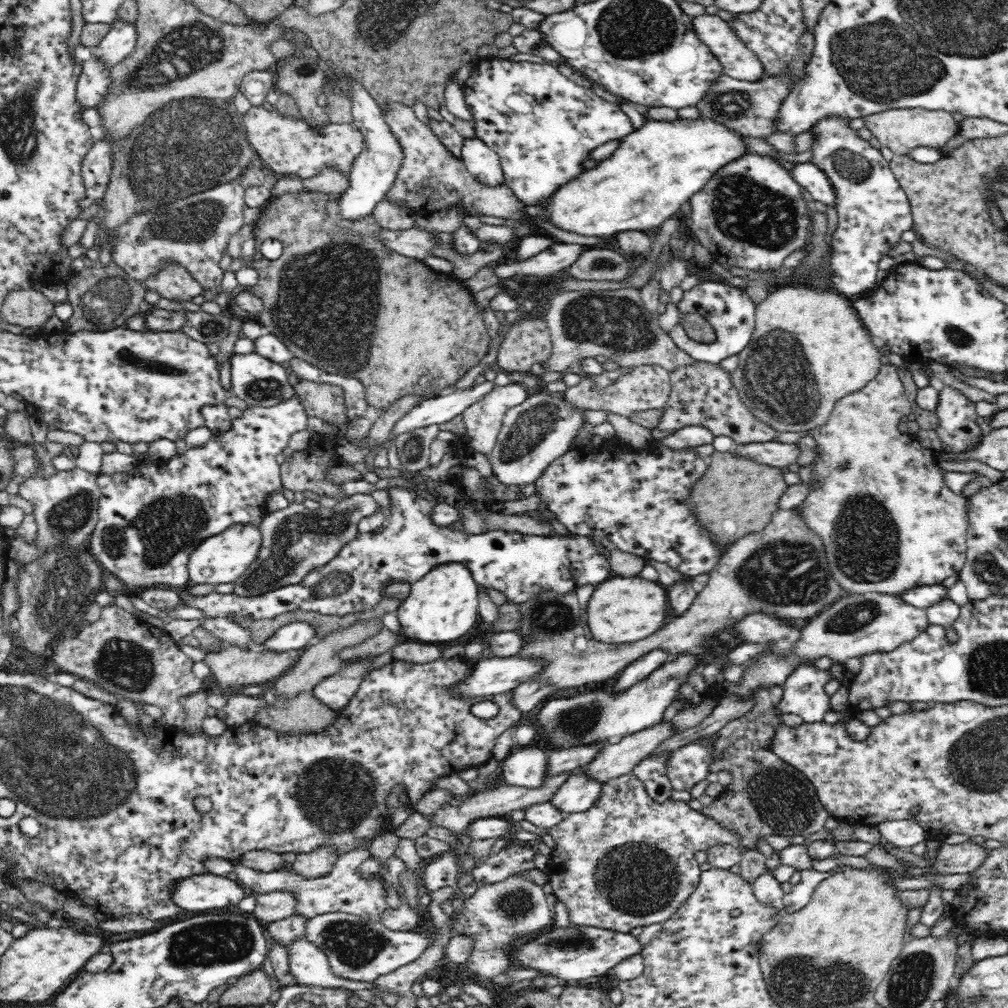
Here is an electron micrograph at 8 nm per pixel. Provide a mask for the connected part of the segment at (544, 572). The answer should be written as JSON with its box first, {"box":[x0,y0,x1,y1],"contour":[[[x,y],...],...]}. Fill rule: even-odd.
{"box":[178,485,613,622],"contour":[[[394,485],[389,486],[386,492],[391,504],[384,531],[380,534],[359,534],[356,540],[348,542],[340,550],[330,564],[310,572],[300,585],[284,586],[258,596],[217,591],[196,596],[184,587],[178,589],[182,605],[201,610],[204,619],[222,617],[234,622],[240,619],[274,619],[298,610],[347,616],[374,608],[381,601],[380,590],[392,580],[416,583],[436,566],[448,562],[464,564],[478,585],[503,592],[515,605],[530,600],[540,590],[555,590],[560,594],[575,592],[580,586],[598,586],[613,576],[608,557],[584,536],[524,536],[504,530],[466,534],[433,522],[433,509],[441,500],[435,498],[432,491],[410,491]]]}

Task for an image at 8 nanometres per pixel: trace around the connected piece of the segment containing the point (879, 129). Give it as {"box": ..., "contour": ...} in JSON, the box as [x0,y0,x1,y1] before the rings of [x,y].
{"box":[865,108,959,155],"contour":[[[924,108],[890,109],[865,117],[866,124],[873,136],[887,146],[894,155],[908,155],[916,147],[928,147],[941,150],[942,147],[959,132],[959,124],[946,111],[933,111]]]}

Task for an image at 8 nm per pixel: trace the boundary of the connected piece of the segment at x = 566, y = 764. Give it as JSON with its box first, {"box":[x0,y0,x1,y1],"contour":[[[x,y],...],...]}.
{"box":[546,743,605,778],"contour":[[[596,743],[593,745],[578,745],[561,750],[548,751],[548,766],[546,766],[546,776],[550,778],[552,775],[565,773],[575,770],[588,764],[596,754],[600,751],[605,743]]]}

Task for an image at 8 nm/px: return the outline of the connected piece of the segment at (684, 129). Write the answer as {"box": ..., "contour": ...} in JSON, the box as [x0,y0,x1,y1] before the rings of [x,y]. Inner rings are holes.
{"box":[523,118,745,238],"contour":[[[678,118],[671,122],[648,119],[642,128],[621,139],[618,148],[609,158],[596,162],[594,168],[585,170],[556,188],[546,204],[527,208],[523,220],[536,222],[539,218],[566,232],[600,238],[624,231],[646,232],[658,229],[666,218],[681,214],[680,206],[688,202],[692,194],[704,188],[712,174],[720,171],[724,164],[729,164],[745,154],[742,137],[734,131],[728,131],[722,124],[702,119],[690,121]]]}

